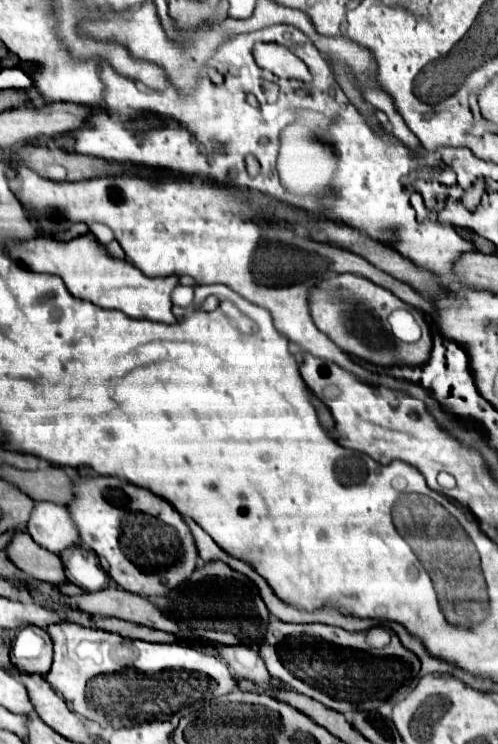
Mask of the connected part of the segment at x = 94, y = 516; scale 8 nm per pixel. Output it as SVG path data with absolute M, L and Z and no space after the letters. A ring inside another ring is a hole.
M94 476L94 478L74 478L74 500L68 504L68 512L72 514L82 544L98 554L98 558L106 564L108 576L122 588L140 596L156 596L168 594L182 584L186 584L192 572L198 568L198 550L190 528L182 520L182 516L166 502L164 498L152 494L146 488L134 486L120 478L110 476Z

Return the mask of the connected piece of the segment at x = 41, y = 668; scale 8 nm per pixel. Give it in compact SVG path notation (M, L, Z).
M20 626L10 652L10 662L20 664L20 672L26 674L48 674L52 664L52 640L46 630L38 626Z

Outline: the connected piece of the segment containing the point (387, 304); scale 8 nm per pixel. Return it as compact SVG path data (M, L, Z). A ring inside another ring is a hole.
M338 274L336 276L336 290L334 286L330 290L314 290L312 292L312 318L318 330L322 330L336 346L340 346L344 352L362 358L366 362L378 364L378 366L420 366L430 358L432 350L432 336L430 336L430 324L424 316L424 312L404 304L398 300L392 292L376 286L374 282L356 276L356 274ZM406 308L414 314L416 322L422 328L422 336L418 342L402 342L394 338L388 324L388 314L392 310Z

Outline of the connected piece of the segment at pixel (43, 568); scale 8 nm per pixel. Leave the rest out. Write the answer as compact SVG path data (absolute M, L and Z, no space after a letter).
M18 532L10 546L6 548L10 560L24 570L24 574L32 580L40 582L52 582L52 584L62 584L66 582L64 576L64 564L60 556L40 548L26 532Z

